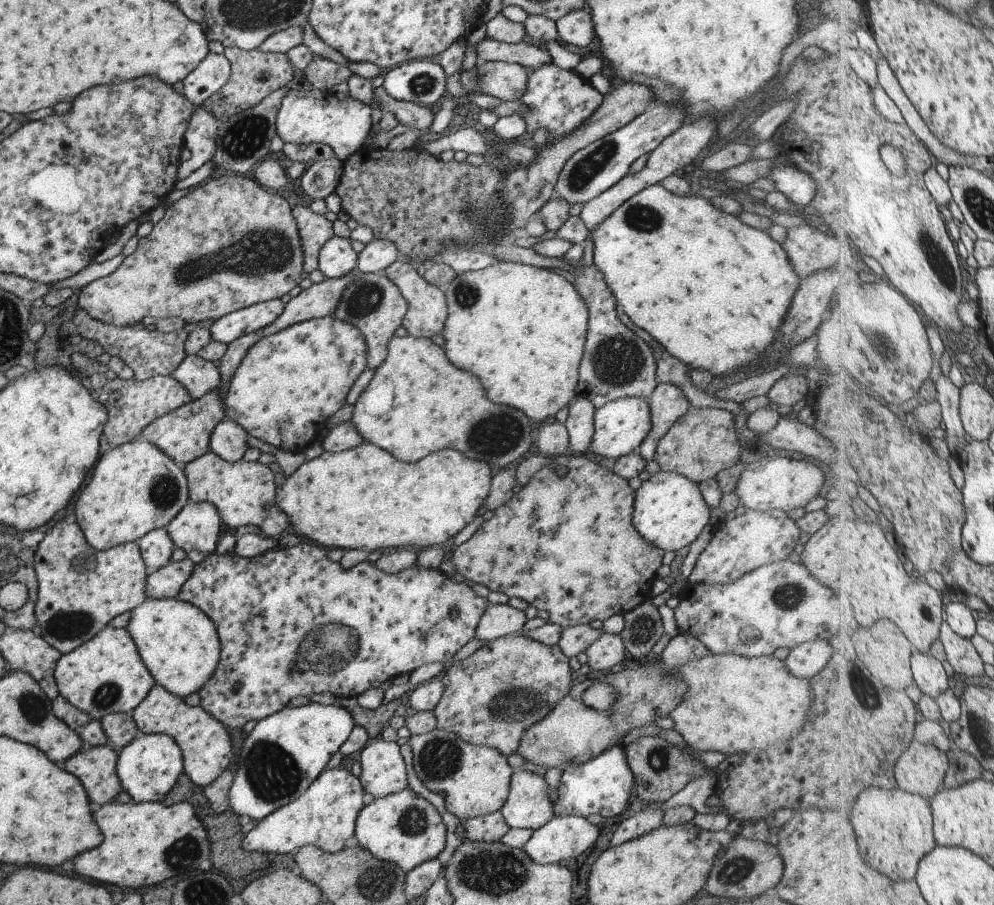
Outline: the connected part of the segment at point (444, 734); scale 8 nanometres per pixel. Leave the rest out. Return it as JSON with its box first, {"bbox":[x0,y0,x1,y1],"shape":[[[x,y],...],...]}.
{"bbox":[407,728,513,820],"shape":[[[437,728],[422,735],[411,735],[407,742],[411,747],[411,770],[413,770],[414,775],[421,780],[427,790],[442,794],[446,810],[459,820],[472,819],[499,811],[507,800],[510,776],[513,773],[505,755],[502,755],[496,748],[472,745],[460,739],[454,732]]]}

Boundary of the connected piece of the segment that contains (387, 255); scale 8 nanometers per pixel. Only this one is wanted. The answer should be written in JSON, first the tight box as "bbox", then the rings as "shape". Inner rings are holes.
{"bbox":[355,238,397,273],"shape":[[[374,238],[365,243],[363,249],[356,254],[355,268],[362,273],[383,272],[397,258],[396,245],[385,239]]]}

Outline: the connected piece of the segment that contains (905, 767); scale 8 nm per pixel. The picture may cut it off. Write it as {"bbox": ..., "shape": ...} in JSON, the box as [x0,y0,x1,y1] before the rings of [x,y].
{"bbox":[896,738,949,801],"shape":[[[915,738],[896,763],[899,788],[931,801],[943,787],[949,769],[948,753]]]}

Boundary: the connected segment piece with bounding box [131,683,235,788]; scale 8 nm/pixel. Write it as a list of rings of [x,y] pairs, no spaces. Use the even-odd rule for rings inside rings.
[[[157,683],[132,710],[131,716],[139,734],[169,735],[177,743],[182,754],[182,772],[198,787],[204,788],[211,784],[232,764],[235,754],[226,726],[208,715],[201,707],[187,705],[183,699],[171,694]]]

